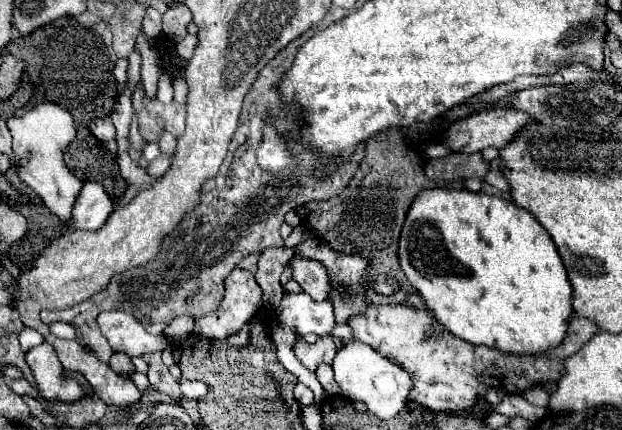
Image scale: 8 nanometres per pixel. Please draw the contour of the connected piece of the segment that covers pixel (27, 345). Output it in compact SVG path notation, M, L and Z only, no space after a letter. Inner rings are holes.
M24 329L24 353L28 353L32 347L40 345L42 341L44 341L44 337L42 337L38 331L34 331L34 329Z

